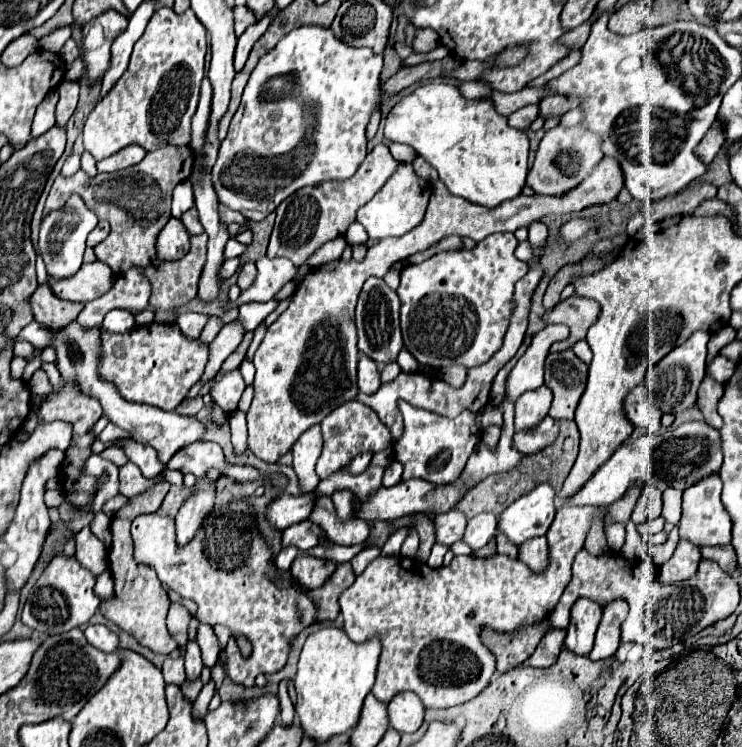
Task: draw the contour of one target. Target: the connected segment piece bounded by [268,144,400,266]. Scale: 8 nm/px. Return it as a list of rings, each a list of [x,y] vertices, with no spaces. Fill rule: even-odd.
[[[378,144],[372,152],[368,152],[366,160],[360,164],[360,168],[352,178],[332,180],[318,186],[300,188],[300,192],[294,192],[276,208],[276,224],[270,236],[268,258],[284,256],[292,260],[294,266],[302,266],[326,242],[346,234],[348,226],[356,222],[356,210],[374,198],[374,194],[388,182],[388,176],[392,176],[392,172],[398,166],[400,162],[392,158],[388,146]],[[312,198],[316,200],[318,206],[312,206]]]

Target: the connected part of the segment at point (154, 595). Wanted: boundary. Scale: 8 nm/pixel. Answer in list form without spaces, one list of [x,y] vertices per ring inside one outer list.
[[[160,482],[154,488],[146,490],[144,494],[136,496],[130,500],[128,506],[120,508],[114,518],[112,518],[112,548],[110,548],[110,570],[116,582],[116,598],[112,602],[104,602],[100,604],[100,612],[112,620],[114,624],[118,624],[122,630],[126,630],[128,634],[132,634],[142,646],[150,648],[156,654],[170,654],[176,646],[176,642],[172,640],[172,636],[166,630],[166,612],[170,606],[170,598],[164,592],[156,572],[148,566],[142,566],[138,562],[134,562],[132,558],[132,538],[130,538],[130,524],[138,514],[150,514],[156,512],[168,492],[170,484],[168,482]]]

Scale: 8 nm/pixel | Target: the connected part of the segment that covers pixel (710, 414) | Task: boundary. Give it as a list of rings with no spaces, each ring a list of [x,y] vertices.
[[[704,378],[700,384],[700,392],[698,392],[698,408],[704,414],[704,420],[714,426],[720,428],[722,426],[722,418],[716,412],[716,404],[724,394],[724,386],[720,386],[716,380],[712,378]]]

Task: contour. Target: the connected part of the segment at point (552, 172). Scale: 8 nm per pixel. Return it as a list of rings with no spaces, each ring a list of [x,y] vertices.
[[[582,124],[572,128],[556,126],[550,132],[546,132],[544,140],[540,142],[526,184],[532,186],[538,194],[564,194],[576,184],[580,184],[588,176],[588,172],[602,160],[602,156],[604,154],[600,150],[600,138],[588,132]]]

